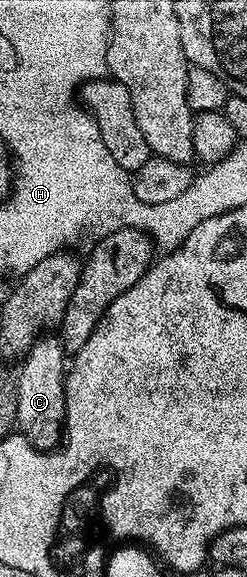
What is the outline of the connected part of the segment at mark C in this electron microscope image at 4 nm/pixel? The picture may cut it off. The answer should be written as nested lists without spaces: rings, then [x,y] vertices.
[[[40,335],[31,345],[23,364],[17,368],[17,418],[18,427],[27,441],[40,452],[50,452],[60,447],[64,439],[67,419],[67,390],[65,387],[65,349],[58,335]]]

